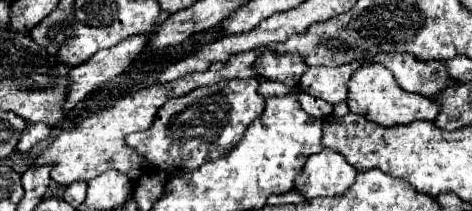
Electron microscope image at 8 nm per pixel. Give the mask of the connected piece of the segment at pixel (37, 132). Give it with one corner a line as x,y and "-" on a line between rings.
27,124
25,132
21,134
21,140
17,144
17,150
19,152
27,152
31,150
37,142
45,140
49,136
49,126
43,126
43,124

